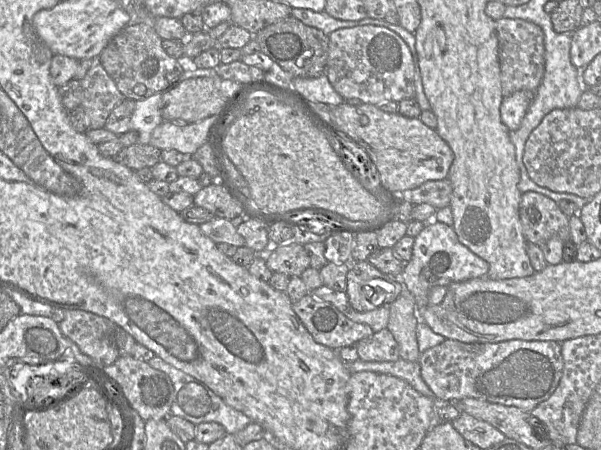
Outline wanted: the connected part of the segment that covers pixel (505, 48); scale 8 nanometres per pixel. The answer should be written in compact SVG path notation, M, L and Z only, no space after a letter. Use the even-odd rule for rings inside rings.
M502 17L496 20L496 32L503 97L520 90L536 92L542 82L545 69L545 47L542 29L538 25L523 19Z

